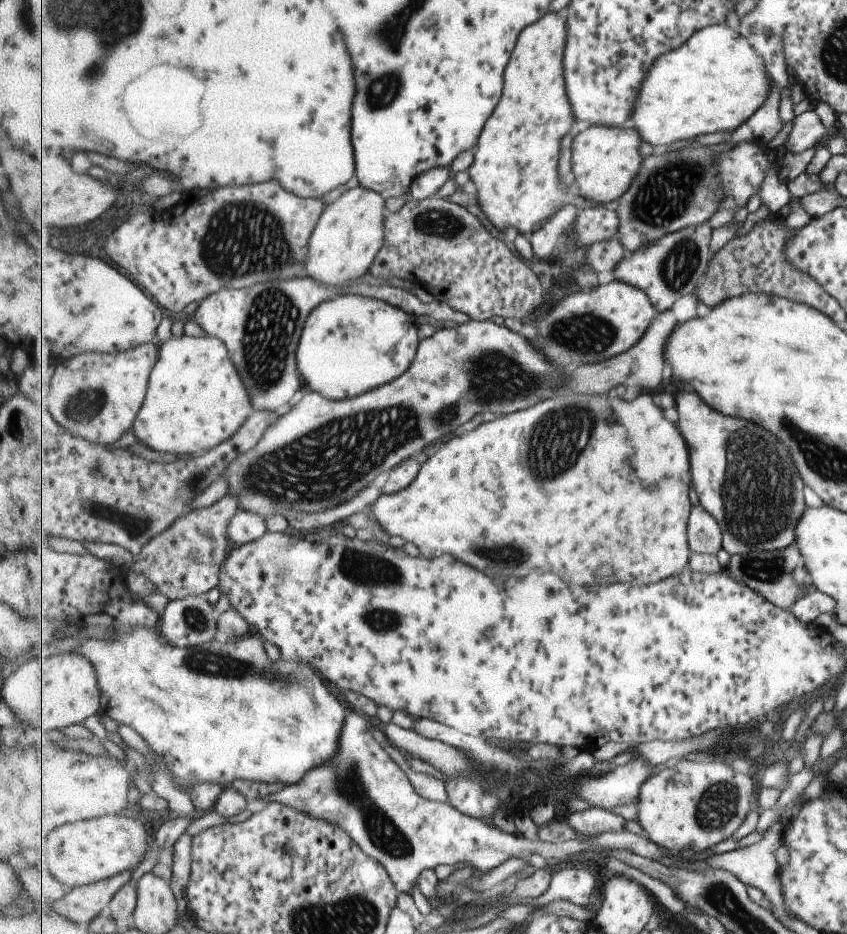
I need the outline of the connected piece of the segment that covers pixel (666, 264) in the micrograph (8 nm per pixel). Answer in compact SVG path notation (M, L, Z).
M703 223L645 244L633 254L628 253L613 273L613 278L644 290L659 311L667 311L679 298L693 294L693 290L701 285L701 278L706 276L711 256L711 230L708 223Z

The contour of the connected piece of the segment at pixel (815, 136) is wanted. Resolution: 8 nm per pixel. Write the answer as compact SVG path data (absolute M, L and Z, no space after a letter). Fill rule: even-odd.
M803 106L801 112L794 120L793 128L789 134L789 142L783 148L790 153L799 153L814 146L819 139L827 134L827 130L814 110L806 110Z

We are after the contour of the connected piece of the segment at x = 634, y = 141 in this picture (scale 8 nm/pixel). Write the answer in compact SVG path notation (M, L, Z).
M589 125L572 144L571 176L580 186L581 198L614 206L633 186L646 157L641 154L641 133L630 126Z

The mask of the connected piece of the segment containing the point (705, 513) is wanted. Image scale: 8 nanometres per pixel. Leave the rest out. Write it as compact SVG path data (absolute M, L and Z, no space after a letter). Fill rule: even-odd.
M699 502L690 514L691 550L717 555L724 548L724 532L716 518Z

